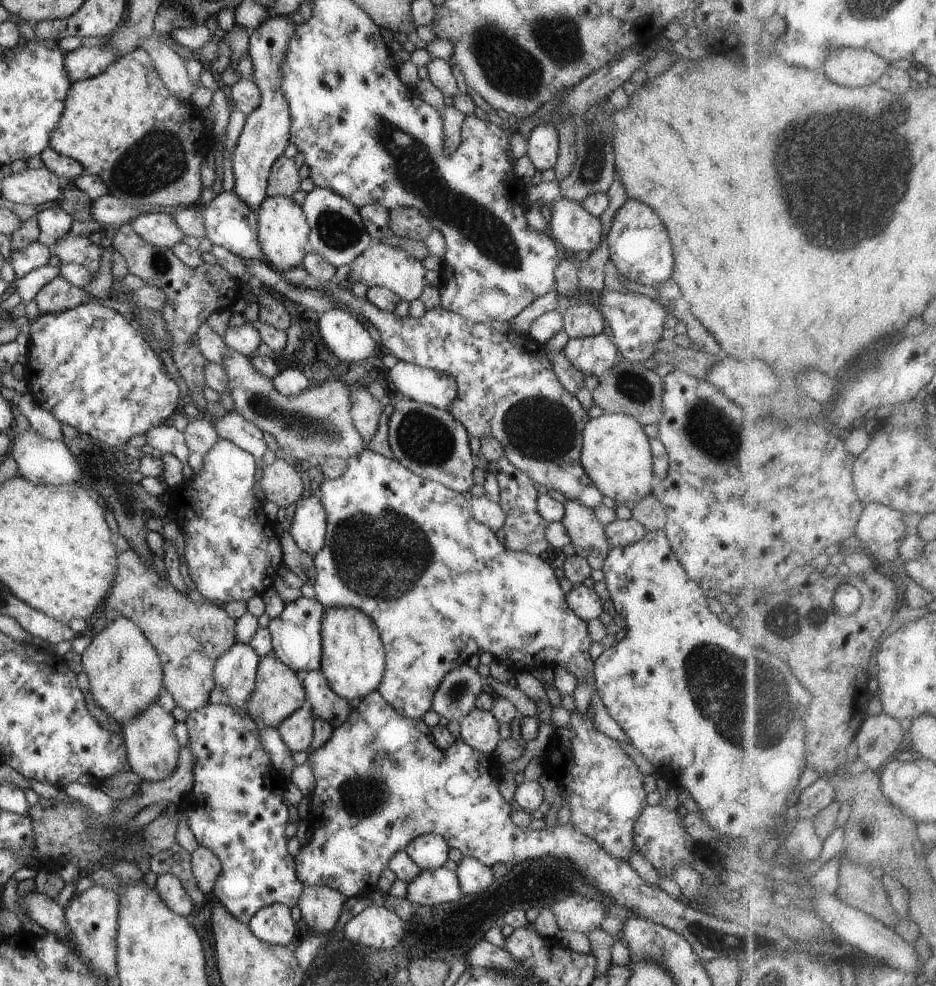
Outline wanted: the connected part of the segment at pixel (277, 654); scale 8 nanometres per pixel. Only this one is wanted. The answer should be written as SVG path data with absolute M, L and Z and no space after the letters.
M300 597L286 603L284 610L270 619L268 630L271 632L271 655L283 662L290 670L301 675L308 671L320 671L321 667L321 626L324 607L318 599Z

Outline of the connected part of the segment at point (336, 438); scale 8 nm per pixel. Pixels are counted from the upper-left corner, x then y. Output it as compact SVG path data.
M230 349L223 362L235 411L260 430L272 434L286 456L304 465L311 456L319 460L338 457L347 461L366 448L351 417L353 386L344 383L340 377L310 384L297 395L288 396L280 394L272 381L252 366L249 356Z

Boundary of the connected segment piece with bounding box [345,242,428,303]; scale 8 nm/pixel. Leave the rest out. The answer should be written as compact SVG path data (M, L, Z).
M376 242L373 246L361 252L351 262L350 270L345 284L360 283L366 286L367 289L384 287L397 294L402 301L409 303L419 298L423 288L428 283L424 277L427 270L422 265L420 259L416 260L409 253L404 252L404 250L391 247L382 242Z

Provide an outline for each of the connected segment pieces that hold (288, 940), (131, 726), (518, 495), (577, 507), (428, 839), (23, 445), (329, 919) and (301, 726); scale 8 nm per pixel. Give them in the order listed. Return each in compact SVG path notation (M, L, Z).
M282 903L262 907L249 920L249 929L262 942L294 946L299 941L299 935L290 912L291 908Z
M156 702L137 714L132 722L122 727L121 735L124 736L128 764L140 780L158 782L167 779L180 765L181 747L174 733L175 721L173 714L167 712Z
M506 457L499 458L496 462L489 464L488 471L494 473L499 484L500 500L498 504L505 512L505 521L502 526L504 530L503 545L511 551L530 553L541 556L550 544L547 541L545 530L547 522L538 514L537 498L541 489L535 482L519 471Z
M566 499L562 524L571 536L575 554L586 559L590 568L601 569L610 549L605 535L605 526L594 515L593 509L579 503L578 500Z
M426 833L411 840L405 848L408 856L421 870L440 868L448 860L450 847L442 836Z
M30 428L20 434L20 430L12 429L13 443L8 456L17 462L19 475L36 485L80 484L82 478L78 461L64 444L62 439L47 439Z
M323 884L306 885L299 896L297 907L301 917L314 933L318 930L339 930L339 918L346 902L340 891Z
M298 709L278 726L279 737L292 753L305 751L317 736L313 733L314 715L307 709Z

